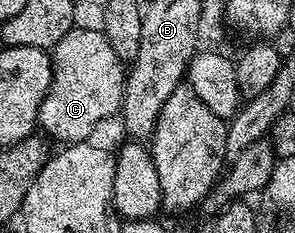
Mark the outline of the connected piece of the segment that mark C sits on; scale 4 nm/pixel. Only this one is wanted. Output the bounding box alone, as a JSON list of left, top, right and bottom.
[38,26,126,145]

